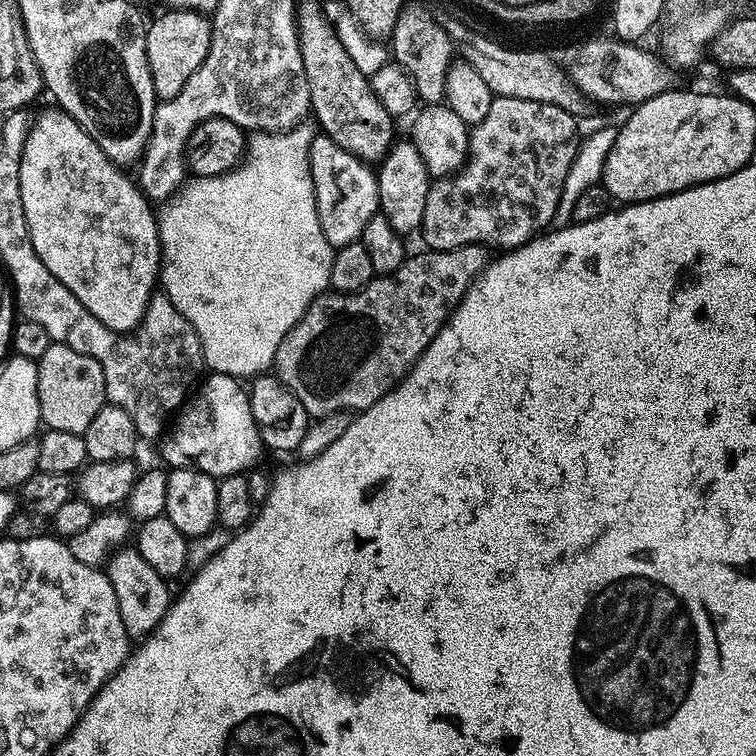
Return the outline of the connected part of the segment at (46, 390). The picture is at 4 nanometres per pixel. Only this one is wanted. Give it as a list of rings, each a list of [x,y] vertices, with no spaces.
[[[53,344],[38,361],[38,410],[45,429],[66,430],[66,434],[83,436],[94,422],[94,414],[106,403],[106,382],[102,366],[94,358],[65,344]]]

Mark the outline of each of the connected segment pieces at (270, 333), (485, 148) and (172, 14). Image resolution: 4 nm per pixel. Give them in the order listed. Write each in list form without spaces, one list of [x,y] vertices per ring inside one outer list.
[[[301,122],[286,132],[260,132],[247,137],[246,151],[242,159],[231,171],[222,173],[220,176],[202,176],[187,181],[159,209],[158,223],[160,225],[160,274],[159,283],[163,292],[174,302],[174,306],[190,322],[200,340],[200,349],[204,352],[204,363],[213,373],[222,376],[234,376],[237,378],[255,378],[267,373],[276,363],[278,346],[282,338],[286,338],[288,331],[304,317],[304,311],[316,301],[332,283],[332,257],[334,250],[330,242],[326,242],[326,234],[321,236],[304,236],[304,228],[317,228],[318,209],[316,209],[316,195],[314,194],[314,182],[310,174],[310,158],[314,154],[314,131],[308,122]]]
[[[493,95],[490,110],[468,133],[467,155],[472,160],[570,160],[574,162],[577,117],[556,104]]]
[[[168,10],[165,13],[153,24],[151,21],[147,25],[146,50],[157,101],[173,100],[179,94],[182,86],[190,82],[190,74],[202,66],[212,41],[212,25],[205,15],[183,10]]]

